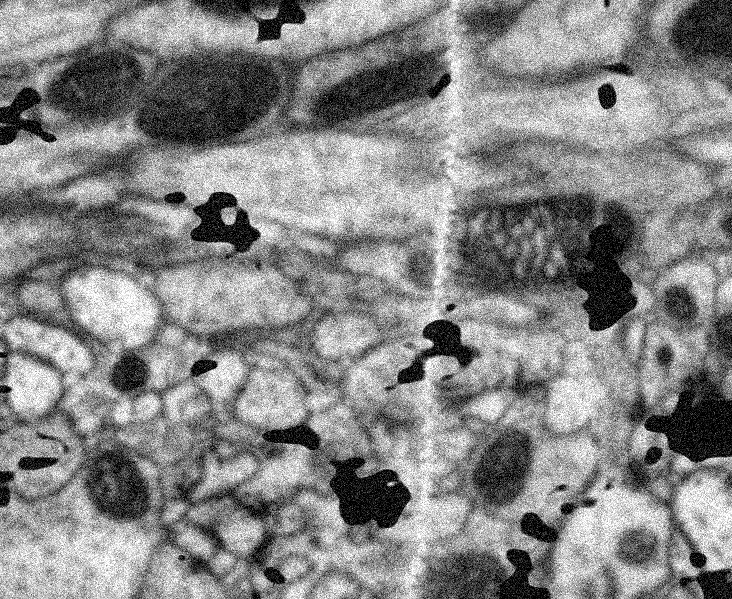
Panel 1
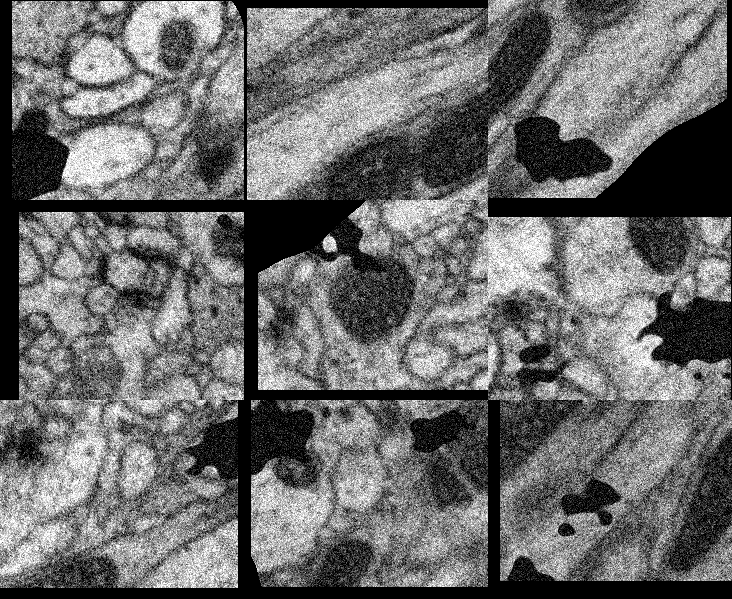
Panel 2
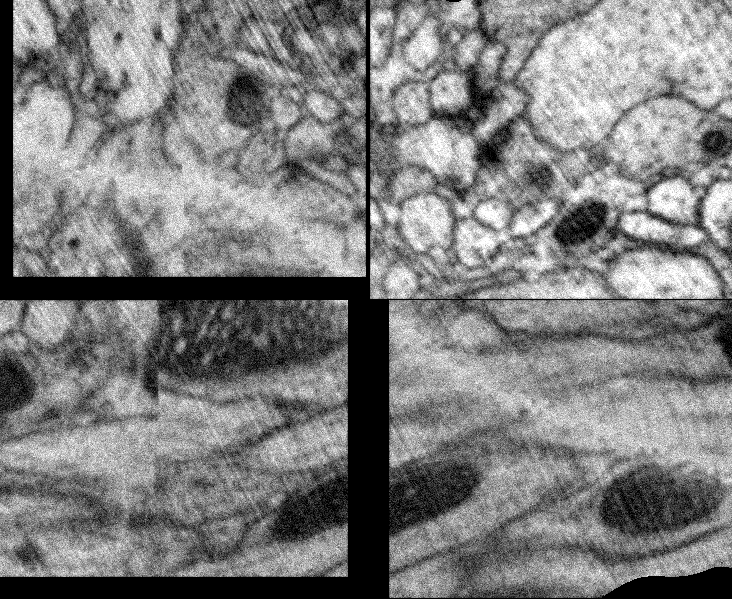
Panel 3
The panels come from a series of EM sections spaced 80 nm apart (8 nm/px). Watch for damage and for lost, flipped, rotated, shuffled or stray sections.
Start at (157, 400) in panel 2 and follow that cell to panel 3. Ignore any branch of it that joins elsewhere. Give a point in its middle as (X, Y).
(428, 220)

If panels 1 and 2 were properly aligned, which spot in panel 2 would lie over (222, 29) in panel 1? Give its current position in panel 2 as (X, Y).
(639, 30)

